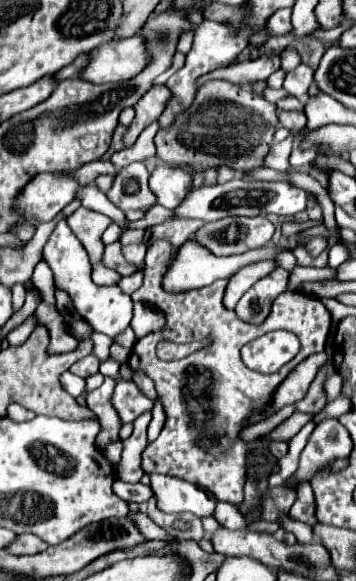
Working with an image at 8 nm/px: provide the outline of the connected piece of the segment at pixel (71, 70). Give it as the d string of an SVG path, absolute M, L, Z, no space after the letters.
M87 53L81 57L81 63L71 63L71 65L67 65L67 67L59 69L59 71L55 73L55 79L61 81L61 79L65 79L65 77L75 77L75 75L79 73L79 69L85 67L85 61L87 61Z

